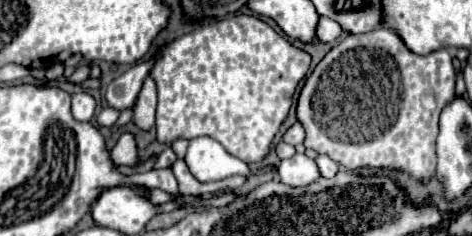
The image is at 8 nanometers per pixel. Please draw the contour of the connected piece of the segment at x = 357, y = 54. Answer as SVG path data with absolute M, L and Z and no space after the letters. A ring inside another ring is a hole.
M379 27L369 33L353 35L349 33L337 47L333 47L321 63L307 77L299 101L297 101L297 121L305 127L303 145L315 149L317 153L329 155L333 161L345 165L347 169L357 167L389 167L407 171L409 175L427 181L435 173L435 139L439 133L439 113L455 97L455 69L447 49L433 51L429 55L411 53L397 33L387 27ZM325 73L325 107L323 99L317 103L319 85Z

